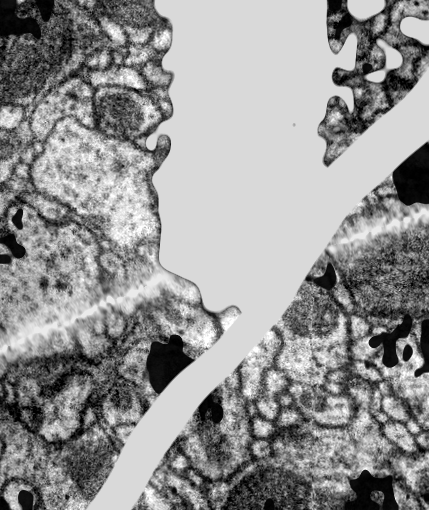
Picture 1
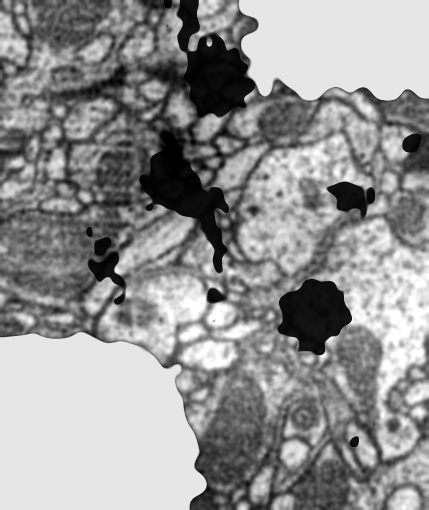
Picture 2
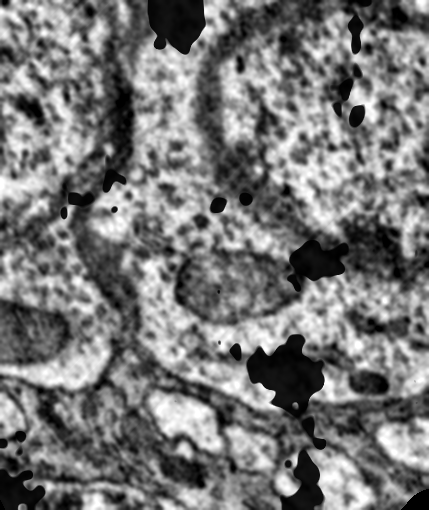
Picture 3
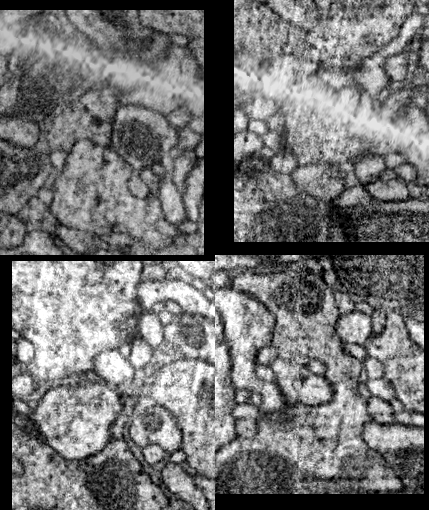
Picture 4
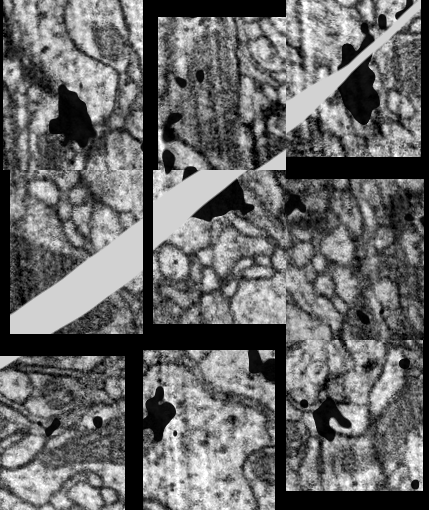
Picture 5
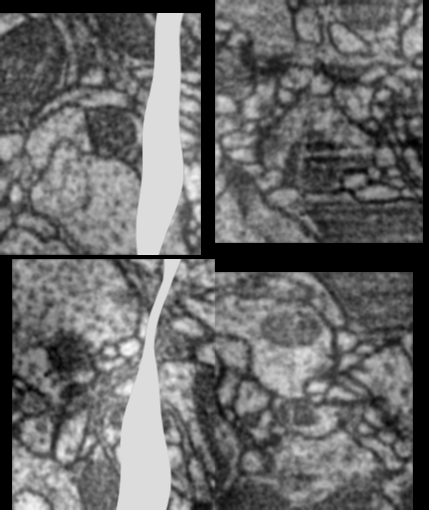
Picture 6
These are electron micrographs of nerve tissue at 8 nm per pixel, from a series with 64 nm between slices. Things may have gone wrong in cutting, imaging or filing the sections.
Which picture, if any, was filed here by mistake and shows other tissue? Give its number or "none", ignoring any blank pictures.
3

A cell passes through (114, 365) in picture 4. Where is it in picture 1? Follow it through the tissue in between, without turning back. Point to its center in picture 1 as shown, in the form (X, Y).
(91, 345)

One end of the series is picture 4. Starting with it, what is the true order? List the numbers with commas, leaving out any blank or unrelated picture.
4, 1, 6, 2, 5

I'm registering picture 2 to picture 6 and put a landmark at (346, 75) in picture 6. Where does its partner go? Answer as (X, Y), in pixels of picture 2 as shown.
(93, 86)

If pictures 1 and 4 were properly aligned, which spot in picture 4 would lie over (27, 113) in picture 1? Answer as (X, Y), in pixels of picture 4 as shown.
(46, 137)

